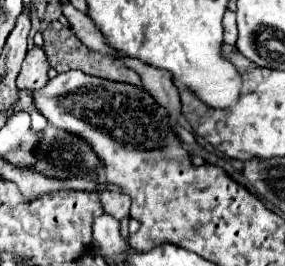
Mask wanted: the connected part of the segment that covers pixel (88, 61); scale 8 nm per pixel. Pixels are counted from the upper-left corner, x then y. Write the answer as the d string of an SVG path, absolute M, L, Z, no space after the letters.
M50 22L42 34L44 34L44 46L42 48L48 56L50 66L56 72L68 72L68 70L76 68L76 70L82 70L90 76L98 76L98 78L106 78L106 80L114 80L114 82L124 82L124 84L132 84L132 86L142 88L142 80L138 74L134 74L132 68L128 68L122 60L118 60L114 56L106 56L106 54L100 54L100 52L86 48L68 26L64 26L60 22Z

